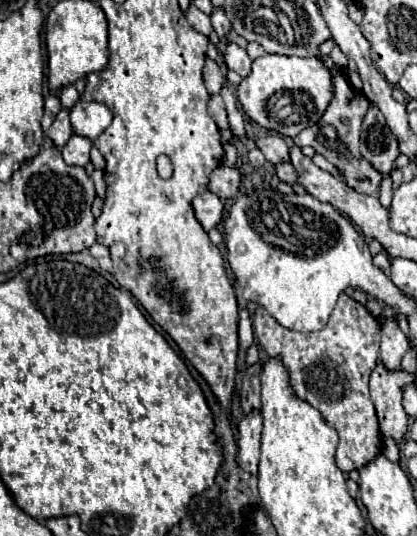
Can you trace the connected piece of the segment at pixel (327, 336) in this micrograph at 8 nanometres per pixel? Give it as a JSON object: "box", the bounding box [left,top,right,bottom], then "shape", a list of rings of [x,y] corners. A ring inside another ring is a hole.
{"box":[253,294,383,472],"shape":[[[341,294],[323,330],[303,334],[283,328],[265,308],[257,308],[253,316],[253,330],[263,352],[273,358],[279,356],[283,366],[289,370],[293,392],[319,410],[325,422],[337,430],[337,466],[343,472],[351,472],[371,462],[383,448],[377,414],[367,390],[369,376],[379,360],[381,340],[381,326],[371,312],[351,296]]]}

